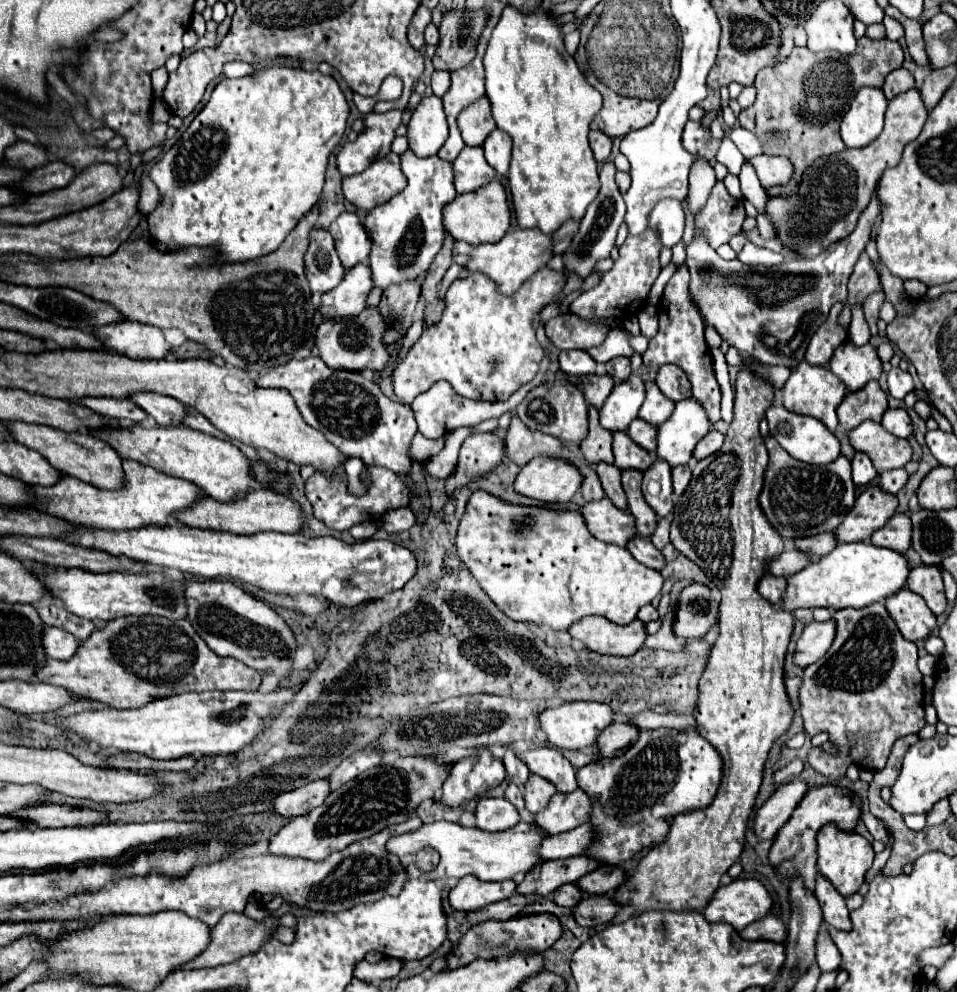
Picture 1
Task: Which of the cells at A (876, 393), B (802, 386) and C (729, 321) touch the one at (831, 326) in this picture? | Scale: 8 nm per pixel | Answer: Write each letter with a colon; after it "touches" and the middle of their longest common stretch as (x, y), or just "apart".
A: apart
B: touches (814, 365)
C: touches (819, 328)

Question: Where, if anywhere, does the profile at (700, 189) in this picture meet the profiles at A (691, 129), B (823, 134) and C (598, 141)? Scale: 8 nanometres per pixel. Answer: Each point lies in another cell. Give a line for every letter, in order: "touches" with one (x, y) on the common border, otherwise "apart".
A: touches (703, 158)
B: apart
C: apart

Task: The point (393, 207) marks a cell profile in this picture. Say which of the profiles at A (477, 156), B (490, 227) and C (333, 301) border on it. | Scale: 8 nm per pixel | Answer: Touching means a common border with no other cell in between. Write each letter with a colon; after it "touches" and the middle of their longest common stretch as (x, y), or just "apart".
A: touches (453, 179)
B: touches (441, 213)
C: touches (370, 274)

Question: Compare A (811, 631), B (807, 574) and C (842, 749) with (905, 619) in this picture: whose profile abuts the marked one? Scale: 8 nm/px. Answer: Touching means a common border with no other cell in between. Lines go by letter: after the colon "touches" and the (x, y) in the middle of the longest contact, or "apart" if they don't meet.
A: apart
B: touches (894, 593)
C: touches (895, 624)

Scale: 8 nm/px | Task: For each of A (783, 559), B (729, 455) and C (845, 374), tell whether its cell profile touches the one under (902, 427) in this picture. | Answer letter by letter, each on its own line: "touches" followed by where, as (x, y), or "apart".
A: apart
B: apart
C: apart

